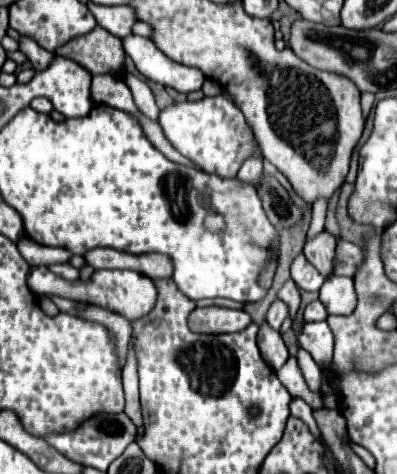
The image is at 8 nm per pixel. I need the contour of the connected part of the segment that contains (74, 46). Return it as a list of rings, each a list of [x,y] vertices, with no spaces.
[[[95,26],[93,32],[69,40],[69,44],[57,48],[59,56],[71,58],[93,74],[125,74],[125,50],[123,42],[109,34],[105,28]]]

